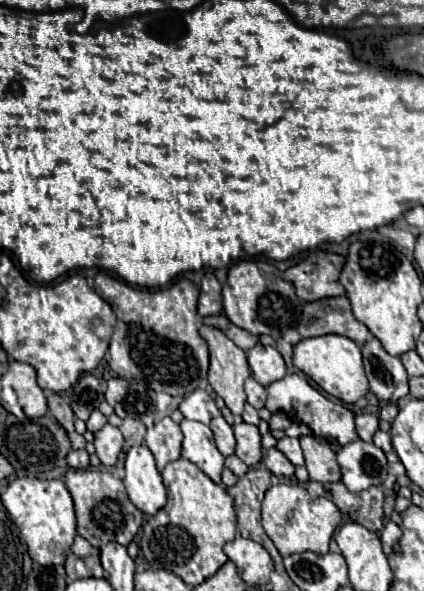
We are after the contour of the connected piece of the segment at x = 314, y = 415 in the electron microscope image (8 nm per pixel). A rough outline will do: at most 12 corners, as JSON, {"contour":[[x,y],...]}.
{"contour":[[287,373],[265,407],[339,447],[359,439],[357,413]]}

